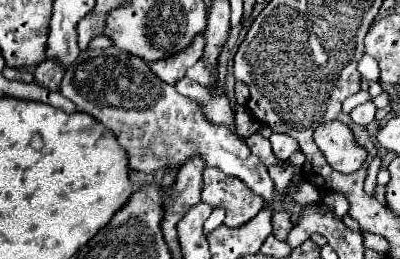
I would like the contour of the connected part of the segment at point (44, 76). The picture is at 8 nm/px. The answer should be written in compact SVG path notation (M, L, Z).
M43 60L43 62L35 68L33 76L35 76L35 82L37 82L39 86L45 86L45 88L57 92L59 86L61 86L63 68L61 68L61 66L55 66L55 62L51 62L51 60Z

